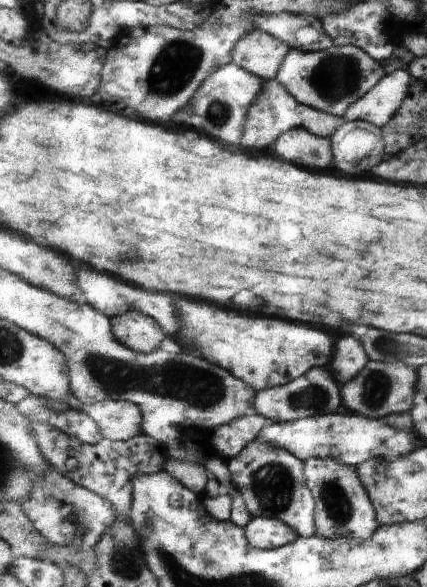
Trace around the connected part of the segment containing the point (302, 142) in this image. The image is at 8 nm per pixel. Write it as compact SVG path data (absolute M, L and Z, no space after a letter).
M305 128L284 133L276 143L281 157L307 169L329 169L336 158L332 138L315 135Z

